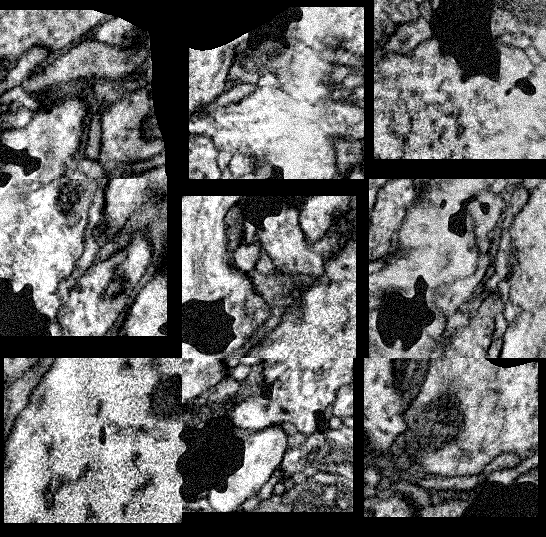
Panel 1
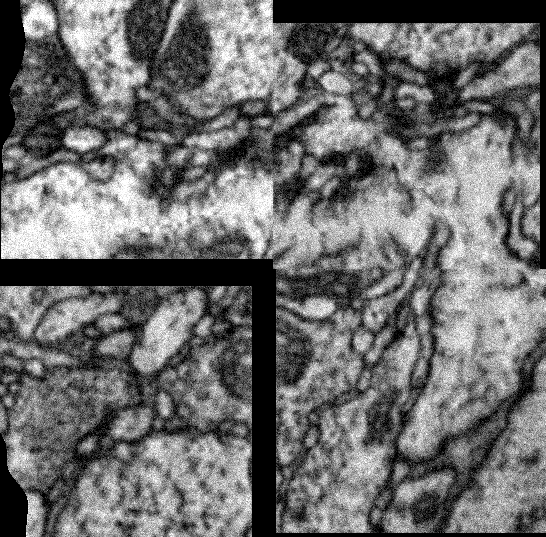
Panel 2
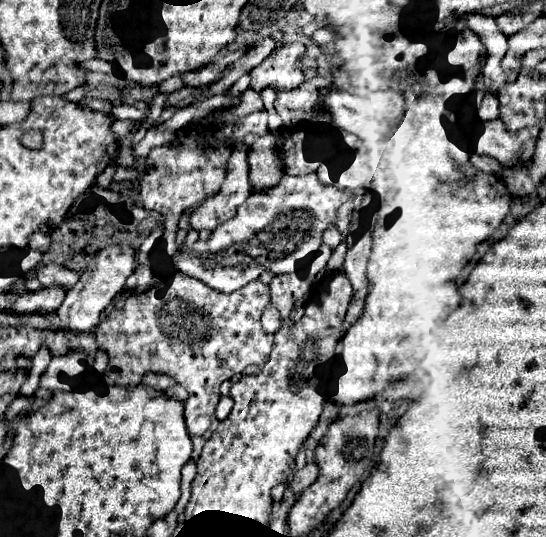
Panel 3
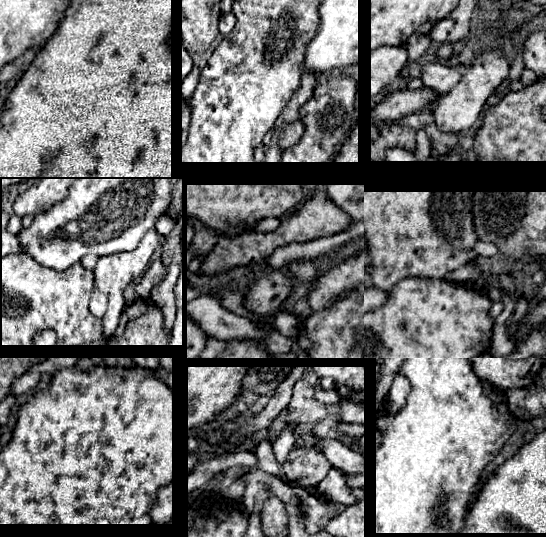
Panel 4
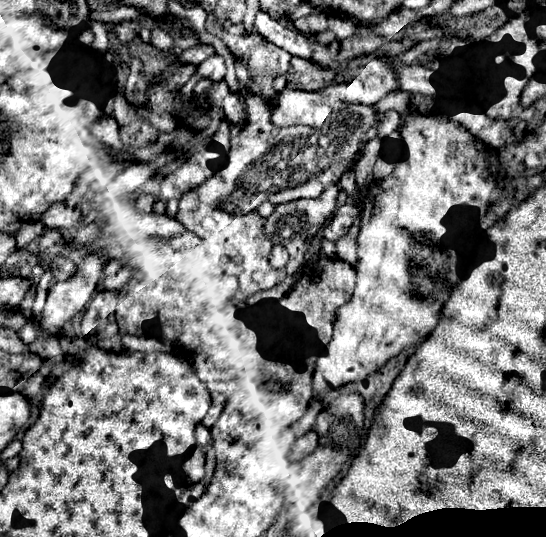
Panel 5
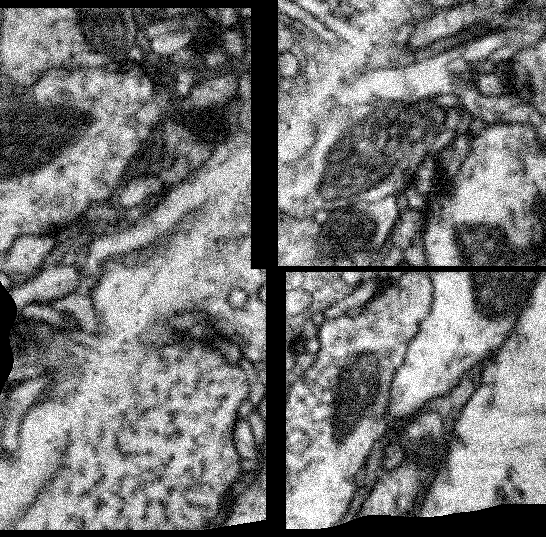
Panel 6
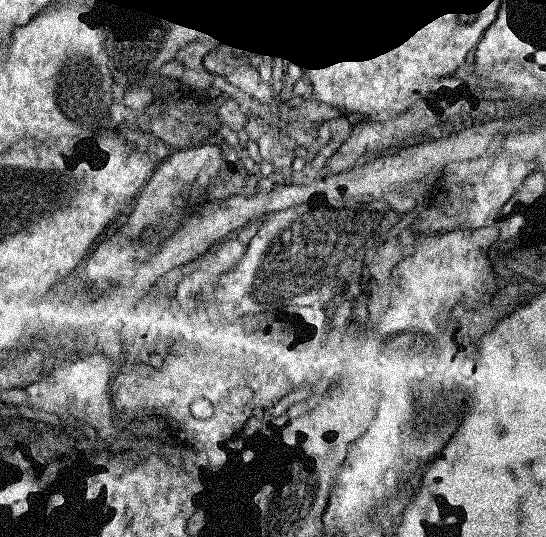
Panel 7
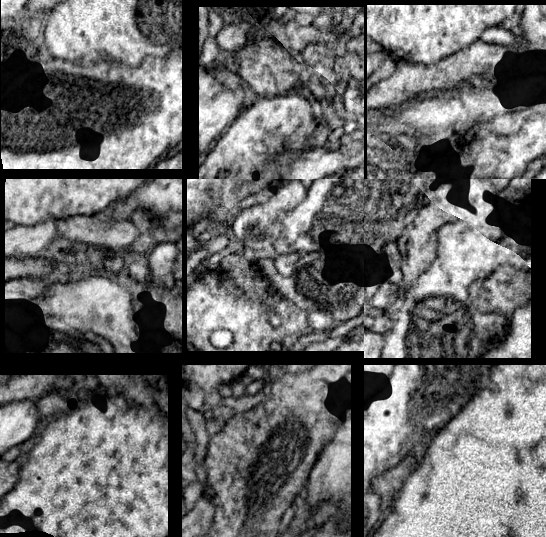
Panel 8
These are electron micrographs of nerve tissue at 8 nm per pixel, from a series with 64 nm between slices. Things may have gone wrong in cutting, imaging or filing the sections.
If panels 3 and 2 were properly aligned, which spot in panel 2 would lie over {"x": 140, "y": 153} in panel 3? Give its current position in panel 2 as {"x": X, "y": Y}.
{"x": 208, "y": 180}

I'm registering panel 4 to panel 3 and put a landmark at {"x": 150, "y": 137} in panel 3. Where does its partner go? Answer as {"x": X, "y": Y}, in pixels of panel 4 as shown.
{"x": 520, "y": 322}

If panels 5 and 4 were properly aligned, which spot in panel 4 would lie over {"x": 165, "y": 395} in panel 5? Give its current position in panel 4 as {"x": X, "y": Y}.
{"x": 142, "y": 420}

